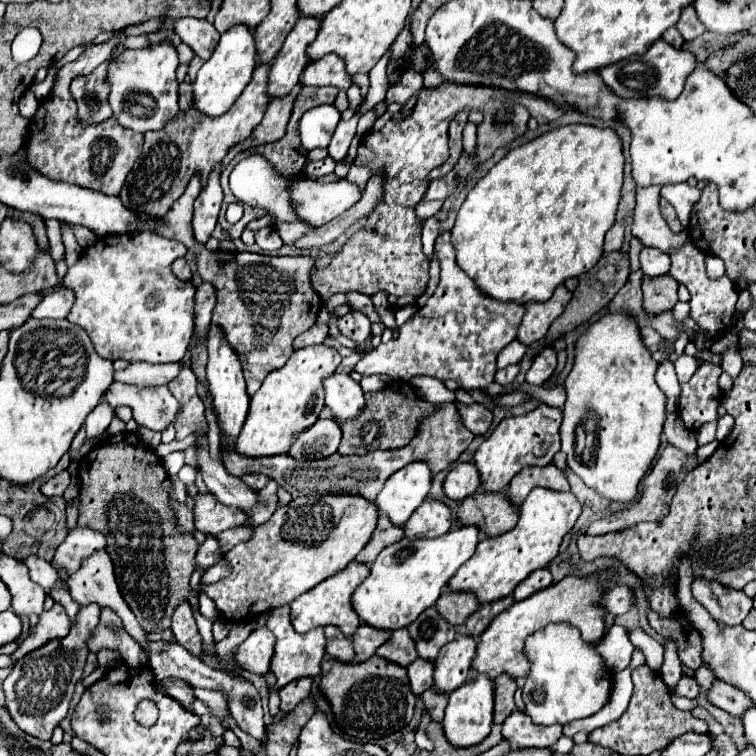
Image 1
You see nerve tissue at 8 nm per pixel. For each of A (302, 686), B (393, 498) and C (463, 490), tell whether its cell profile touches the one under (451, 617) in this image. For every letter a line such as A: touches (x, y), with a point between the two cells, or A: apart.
A: apart
B: apart
C: apart

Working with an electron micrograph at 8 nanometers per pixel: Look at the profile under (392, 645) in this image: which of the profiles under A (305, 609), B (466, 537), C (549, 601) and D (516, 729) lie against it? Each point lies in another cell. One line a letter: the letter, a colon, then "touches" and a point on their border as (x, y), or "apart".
A: apart
B: touches (398, 629)
C: apart
D: apart

